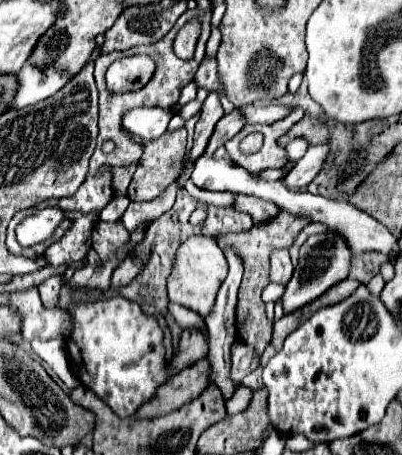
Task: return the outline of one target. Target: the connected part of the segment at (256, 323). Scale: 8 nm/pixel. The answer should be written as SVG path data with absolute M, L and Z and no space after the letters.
M281 211L271 223L267 223L263 227L253 227L245 233L227 233L223 237L217 237L217 243L221 247L237 249L245 263L245 275L241 281L239 301L237 301L237 335L243 339L243 343L255 347L257 353L265 351L265 347L271 341L271 333L273 333L273 321L269 321L265 317L265 305L261 301L261 291L271 283L269 281L269 255L271 255L271 251L275 251L279 247L291 247L295 237L299 235L299 231L309 223L311 223L309 217Z

